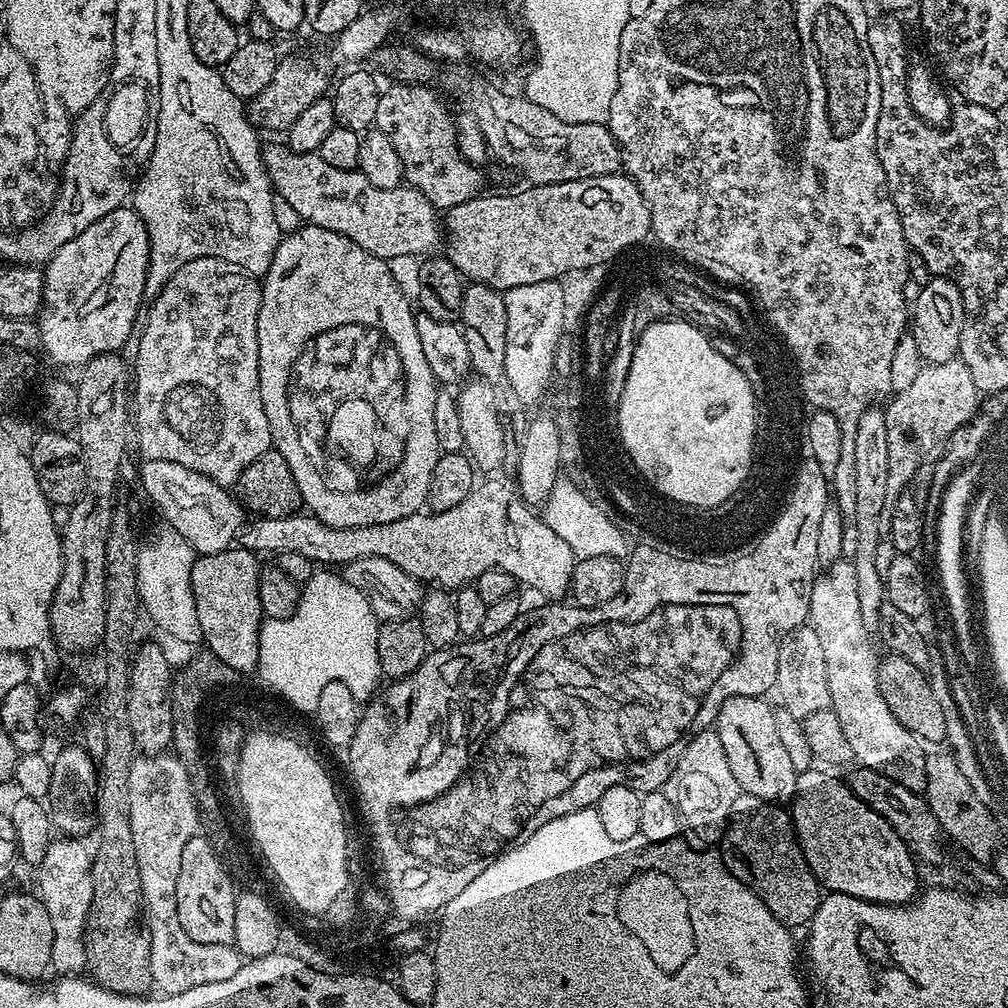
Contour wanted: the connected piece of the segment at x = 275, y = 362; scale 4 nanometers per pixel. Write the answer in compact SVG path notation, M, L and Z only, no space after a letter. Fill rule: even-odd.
M305 223L305 224L304 224L304 225L303 225L303 226L301 226L301 227L299 227L299 228L297 228L297 229L296 229L296 231L294 231L294 232L289 232L289 233L287 233L287 235L285 235L285 236L284 236L284 237L283 237L283 239L281 239L281 242L280 242L280 245L278 245L278 246L277 246L277 248L276 248L276 252L275 252L275 253L274 253L274 254L273 254L273 255L272 255L272 261L271 261L271 262L270 262L270 266L269 266L269 267L268 267L268 271L267 271L267 272L265 272L265 273L264 273L264 275L263 275L263 277L262 277L262 287L261 287L261 289L260 289L260 309L259 309L259 310L258 310L258 386L259 386L259 387L260 387L260 393L261 393L261 394L262 394L262 410L266 410L266 422L270 422L270 438L271 438L271 439L272 439L272 448L273 448L273 449L276 449L276 451L277 451L277 452L278 452L278 454L282 454L282 457L283 457L283 458L286 458L286 463L287 463L287 465L288 465L288 466L289 466L289 468L290 468L290 470L291 470L291 471L292 471L292 472L293 472L293 476L294 476L294 482L296 482L296 483L297 483L297 486L298 486L298 488L299 488L299 490L300 490L300 494L301 494L301 496L302 496L302 499L303 499L303 503L302 503L302 504L303 504L303 507L304 507L304 508L305 508L305 509L307 509L307 507L308 507L308 508L309 508L309 510L310 510L310 511L312 511L312 512L309 512L309 513L311 513L311 515L312 515L312 516L313 516L313 517L315 517L315 519L318 519L318 520L320 520L320 521L321 521L321 522L322 522L322 523L323 523L323 524L324 524L324 525L325 525L325 526L326 526L326 527L327 527L327 528L329 528L329 529L330 529L330 528L361 528L361 527L362 527L362 526L374 526L374 525L375 525L375 524L385 524L385 523L386 523L386 522L398 522L398 518L406 518L406 517L407 517L407 516L414 516L414 515L417 515L417 513L419 513L419 512L420 512L420 511L421 511L421 509L423 509L423 508L424 508L424 507L425 507L425 505L427 505L427 503L428 503L428 495L429 495L429 494L430 494L430 482L431 482L431 481L432 481L432 475L433 475L433 474L434 474L434 468L435 468L435 467L436 467L436 466L438 466L438 462L439 462L439 461L440 461L440 458L441 458L441 455L442 455L442 453L441 453L441 451L440 451L440 439L439 439L439 438L438 438L438 430L437 430L437 429L436 429L436 396L430 396L430 386L428 386L428 378L426 378L426 368L424 368L424 366L422 366L422 364L420 364L420 351L422 351L422 341L421 341L421 340L419 340L419 338L418 338L418 339L417 339L417 340L412 340L412 328L413 328L413 327L414 327L414 326L415 326L415 324L416 324L416 318L417 318L417 313L416 313L416 312L415 312L415 311L413 311L413 312L412 312L412 304L411 304L411 302L410 302L410 301L408 301L408 300L407 300L407 298L406 298L406 297L404 297L404 292L403 292L403 290L402 290L402 289L400 289L400 288L399 288L399 286L398 286L398 285L396 285L396 280L395 280L395 278L394 278L394 277L392 277L392 272L391 272L391 270L390 270L390 269L388 269L388 268L391 268L391 267L389 267L389 265L388 265L388 264L387 264L387 263L385 263L385 261L382 261L382 260L377 260L377 259L376 259L376 257L375 257L375 256L369 256L369 255L368 255L368 253L367 253L367 252L364 252L364 251L363 251L363 250L361 250L361 249L360 249L360 248L359 248L359 246L358 246L358 245L357 245L357 244L355 244L355 243L354 243L354 241L352 241L352 240L347 240L347 239L346 239L346 237L344 237L344 236L341 236L341 235L340 235L340 233L339 233L339 232L331 232L331 231L330 231L330 230L326 230L326 229L325 229L325 228L319 228L319 227L318 227L318 226L314 226L314 225L313 225L313 224L310 224L310 223ZM315 336L316 336L316 341L314 341L314 342L313 342L313 344L312 344L312 349L310 349L310 350L309 350L309 352L308 352L308 353L306 353L306 354L305 354L305 356L304 356L304 357L302 357L302 358L301 358L301 360L300 360L300 369L298 369L298 370L297 370L297 372L296 372L296 377L294 377L294 378L293 378L293 380L292 380L292 381L290 381L290 382L289 382L289 384L288 384L288 379L290 379L290 378L291 378L291 376L292 376L292 367L294 367L294 366L295 366L295 364L296 364L296 359L298 359L298 358L299 358L299 356L300 356L300 355L302 355L302 354L303 354L303 352L304 352L304 347L306 347L306 346L307 346L307 344L308 344L308 343L310 343L310 342L311 342L311 340L312 340L312 339L314 339L314 338L315 338ZM304 444L333 444L333 446L334 446L334 447L336 447L336 448L337 448L337 450L338 450L338 451L340 451L340 452L341 452L341 454L342 454L342 455L344 455L344 456L352 456L352 464L353 464L353 465L352 465L352 464L336 464L336 465L334 465L334 466L333 466L333 468L332 468L332 472L333 472L333 474L334 474L334 475L336 475L336 476L345 476L345 478L346 478L346 479L348 479L348 480L352 480L352 479L354 479L354 478L355 478L355 476L356 476L356 468L368 468L368 467L370 467L370 466L371 466L371 464L372 464L372 463L374 463L374 462L375 462L375 460L376 460L376 444L384 444L384 464L385 464L385 466L386 466L386 467L388 467L388 468L392 468L392 467L394 467L394 466L395 466L395 464L396 464L396 463L398 463L398 462L399 462L399 460L400 460L400 459L401 459L401 460L400 460L400 465L398 465L398 466L397 466L397 468L396 468L396 472L392 472L392 473L390 473L390 474L389 474L389 476L388 476L388 481L386 481L386 482L385 482L385 484L372 484L372 485L370 485L370 486L369 486L369 488L360 488L360 489L358 489L358 490L357 490L357 492L352 492L352 493L350 493L350 494L349 494L349 496L339 496L339 494L338 494L338 493L336 493L336 492L335 492L335 490L334 490L334 489L332 489L332 488L327 488L327 486L326 486L326 485L324 485L324 476L323 476L323 474L322 474L322 473L320 473L320 472L319 472L319 470L318 470L318 469L316 469L316 468L315 468L315 466L314 466L314 465L312 465L312 460L311 460L311 458L310 458L310 457L308 457L308 452L307 452L307 450L306 450L306 449L304 449Z

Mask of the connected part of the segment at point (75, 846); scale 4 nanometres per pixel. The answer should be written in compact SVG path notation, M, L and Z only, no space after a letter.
M56 838L46 850L46 858L38 866L40 872L40 901L50 914L50 926L54 926L54 950L51 971L60 978L83 973L86 968L84 927L92 897L92 857L79 839Z

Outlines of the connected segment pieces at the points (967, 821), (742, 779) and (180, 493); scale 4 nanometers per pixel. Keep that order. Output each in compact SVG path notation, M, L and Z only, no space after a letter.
M932 750L926 755L926 793L927 807L932 809L934 818L940 823L941 833L949 836L956 844L961 844L973 861L979 857L988 856L992 846L992 823L984 812L985 797L976 793L974 785L968 781L966 773L960 769L960 764L948 752Z
M758 696L726 698L716 715L714 731L718 734L718 742L722 742L730 774L734 774L740 792L749 792L763 800L788 802L796 794L798 773L778 738L778 730L774 727L774 708L768 702Z
M145 459L143 463L140 468L140 480L144 483L145 494L160 507L161 514L168 519L165 520L167 527L182 534L182 538L191 546L193 552L200 556L209 556L231 548L237 543L236 535L244 524L246 509L225 485L215 484L209 476L203 476L201 472L195 472L186 466L178 466L178 462Z

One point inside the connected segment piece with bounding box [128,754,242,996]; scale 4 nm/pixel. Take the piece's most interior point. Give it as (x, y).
(163, 814)

